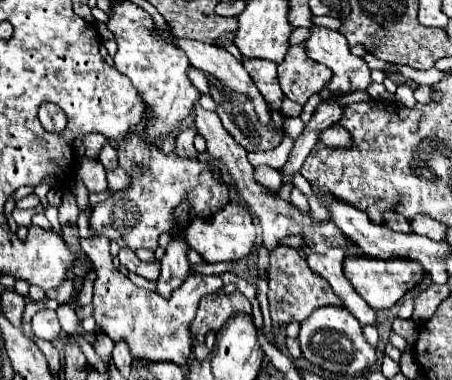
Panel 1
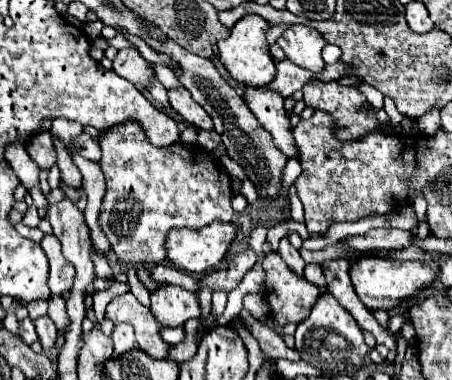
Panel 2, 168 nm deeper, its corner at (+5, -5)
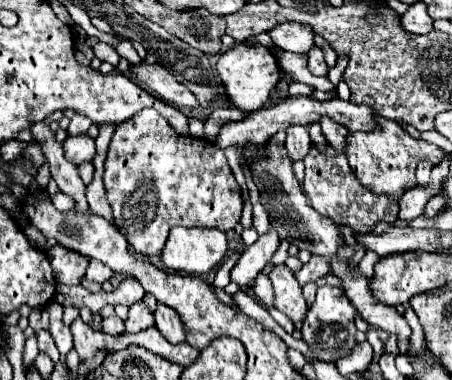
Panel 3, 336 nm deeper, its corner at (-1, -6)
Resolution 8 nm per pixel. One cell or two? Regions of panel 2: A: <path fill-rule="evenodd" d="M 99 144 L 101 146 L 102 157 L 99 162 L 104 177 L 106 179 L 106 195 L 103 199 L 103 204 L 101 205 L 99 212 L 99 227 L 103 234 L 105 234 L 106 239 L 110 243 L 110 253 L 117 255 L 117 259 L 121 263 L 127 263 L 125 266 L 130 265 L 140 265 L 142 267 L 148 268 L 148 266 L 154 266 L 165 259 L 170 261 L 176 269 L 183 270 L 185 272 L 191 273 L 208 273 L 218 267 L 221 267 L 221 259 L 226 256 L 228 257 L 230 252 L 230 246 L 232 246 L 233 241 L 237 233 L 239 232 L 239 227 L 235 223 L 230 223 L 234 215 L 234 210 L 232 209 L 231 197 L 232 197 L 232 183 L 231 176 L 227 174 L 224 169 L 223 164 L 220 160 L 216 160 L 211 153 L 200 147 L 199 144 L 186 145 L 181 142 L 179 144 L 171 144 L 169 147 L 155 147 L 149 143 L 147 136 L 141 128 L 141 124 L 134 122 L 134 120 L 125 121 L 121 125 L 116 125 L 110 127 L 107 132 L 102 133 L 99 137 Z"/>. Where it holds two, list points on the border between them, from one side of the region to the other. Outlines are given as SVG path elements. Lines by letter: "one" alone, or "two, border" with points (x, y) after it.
A: two, border (229, 222), (217, 220), (200, 229), (173, 228), (166, 235), (164, 243), (166, 258)

